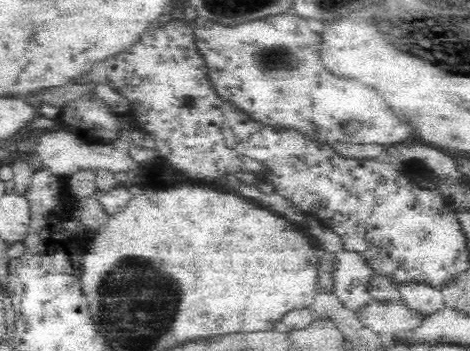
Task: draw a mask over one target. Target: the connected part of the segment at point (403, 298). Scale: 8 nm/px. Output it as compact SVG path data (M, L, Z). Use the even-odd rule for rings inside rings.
M414 280L397 283L396 291L400 293L399 302L404 307L421 315L428 315L440 308L444 308L442 295L436 287Z

